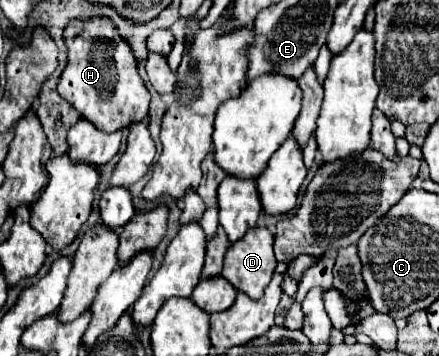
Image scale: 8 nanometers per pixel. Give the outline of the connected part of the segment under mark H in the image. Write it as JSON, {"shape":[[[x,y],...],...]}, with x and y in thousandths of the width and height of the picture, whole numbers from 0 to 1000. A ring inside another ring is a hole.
{"shape":[[[210,51],[200,62],[169,56],[146,84],[146,112],[155,129],[155,185],[132,230],[141,275],[237,371],[264,371],[337,331],[342,264],[314,213],[296,129],[264,96],[246,51]]]}

